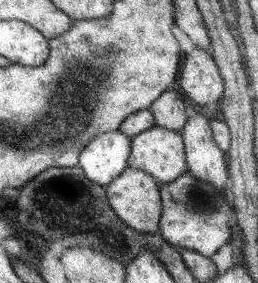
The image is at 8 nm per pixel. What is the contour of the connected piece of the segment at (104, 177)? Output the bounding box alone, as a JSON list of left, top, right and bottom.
[78,130,131,185]

